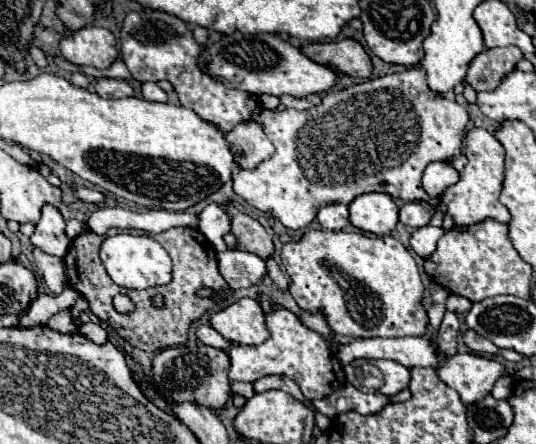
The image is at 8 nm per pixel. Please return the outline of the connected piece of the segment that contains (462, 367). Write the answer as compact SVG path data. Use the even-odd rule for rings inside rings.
M455 354L439 368L439 378L457 390L465 406L483 400L503 374L505 366L501 362L477 354Z

